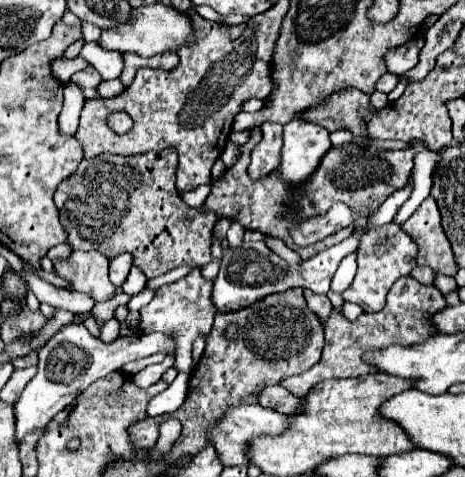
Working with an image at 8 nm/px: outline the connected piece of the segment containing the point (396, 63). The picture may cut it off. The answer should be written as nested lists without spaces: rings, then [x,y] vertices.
[[[413,39],[413,41],[405,43],[405,47],[399,47],[397,51],[391,51],[385,57],[387,59],[387,69],[391,73],[397,73],[397,75],[407,73],[409,69],[413,69],[417,65],[421,47],[423,47],[423,41],[421,39]]]

